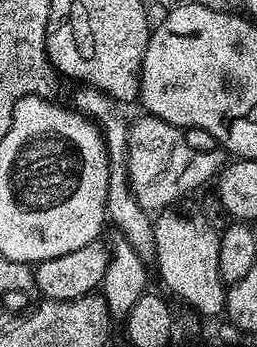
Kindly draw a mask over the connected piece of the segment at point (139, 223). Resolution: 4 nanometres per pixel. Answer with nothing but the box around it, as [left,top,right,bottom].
[70,85,155,268]

